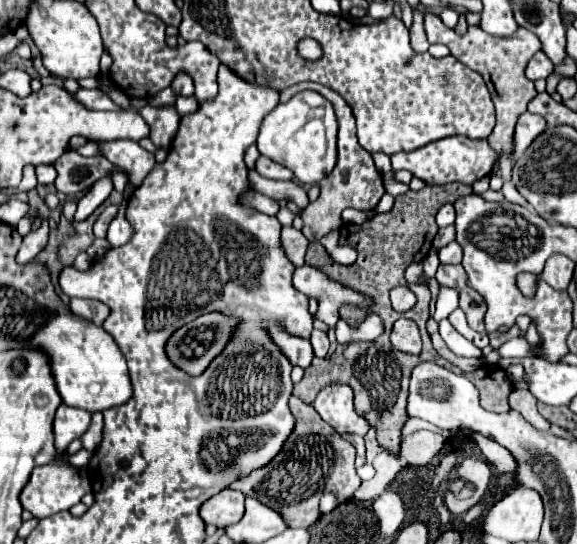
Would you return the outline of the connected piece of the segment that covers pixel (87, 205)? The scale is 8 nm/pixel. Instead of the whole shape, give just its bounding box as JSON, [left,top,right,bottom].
[74,179,114,221]

